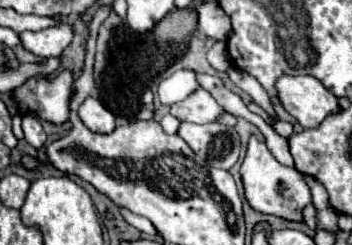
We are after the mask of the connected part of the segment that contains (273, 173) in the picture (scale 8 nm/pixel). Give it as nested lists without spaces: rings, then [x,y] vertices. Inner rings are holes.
[[[251,136],[249,148],[245,154],[245,160],[241,164],[241,178],[245,186],[245,198],[251,204],[253,210],[263,214],[275,214],[283,216],[287,220],[301,220],[301,210],[311,200],[311,190],[303,174],[299,174],[295,168],[287,168],[275,160],[275,156],[269,152],[267,144]]]

